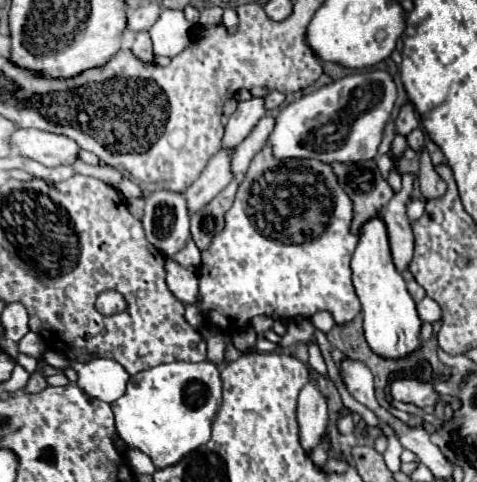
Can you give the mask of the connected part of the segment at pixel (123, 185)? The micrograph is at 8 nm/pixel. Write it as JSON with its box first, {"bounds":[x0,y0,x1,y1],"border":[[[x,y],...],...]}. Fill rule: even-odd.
{"bounds":[116,178,143,200],"border":[[[123,178],[116,190],[121,193],[125,199],[129,200],[131,198],[143,198],[141,189],[138,185],[134,184],[127,178]]]}

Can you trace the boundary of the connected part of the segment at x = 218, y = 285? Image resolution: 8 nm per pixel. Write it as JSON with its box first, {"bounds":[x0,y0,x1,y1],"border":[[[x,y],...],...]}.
{"bounds":[193,146,361,336],"border":[[[263,146],[253,162],[249,164],[249,170],[245,174],[245,178],[241,180],[239,184],[239,190],[237,190],[237,196],[235,196],[235,202],[233,206],[227,210],[225,214],[225,226],[221,230],[221,234],[215,234],[209,248],[201,252],[201,272],[199,272],[199,300],[193,302],[193,306],[197,306],[203,316],[207,318],[207,324],[213,328],[213,330],[219,330],[221,334],[227,334],[227,336],[235,336],[235,334],[241,334],[243,330],[247,330],[251,324],[251,320],[255,316],[267,316],[267,318],[273,318],[273,320],[281,320],[285,324],[291,324],[291,322],[301,322],[301,320],[309,320],[313,314],[317,312],[329,312],[335,320],[337,326],[345,326],[349,324],[355,314],[361,312],[361,304],[359,304],[359,298],[355,298],[355,288],[351,284],[351,256],[353,256],[353,250],[357,248],[357,242],[359,242],[359,236],[357,234],[351,234],[351,220],[353,220],[353,202],[351,198],[345,194],[345,190],[341,190],[341,184],[337,182],[337,174],[333,174],[333,168],[325,162],[317,162],[317,160],[299,160],[299,158],[285,158],[285,160],[277,160],[273,158],[273,154],[269,154],[269,146]]]}

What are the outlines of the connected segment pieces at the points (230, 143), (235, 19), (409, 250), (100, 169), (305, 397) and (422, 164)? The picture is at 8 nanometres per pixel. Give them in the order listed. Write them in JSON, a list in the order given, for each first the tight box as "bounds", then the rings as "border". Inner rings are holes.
[{"bounds":[223,88,269,148],"border":[[[263,88],[263,96],[253,96],[247,102],[239,102],[237,110],[231,114],[231,118],[225,126],[225,138],[223,138],[225,148],[235,148],[237,144],[241,144],[243,138],[257,124],[257,120],[267,112],[267,108],[265,108],[265,94],[267,92],[269,90]]]},{"bounds":[223,8,239,34],"border":[[[227,8],[225,14],[223,14],[223,26],[227,28],[229,34],[235,34],[237,32],[237,26],[239,26],[239,16],[233,8]]]},{"bounds":[381,174,413,272],"border":[[[405,174],[401,192],[391,198],[391,202],[383,208],[381,214],[387,226],[391,256],[399,272],[403,272],[413,258],[413,232],[411,232],[411,222],[405,214],[405,200],[409,200],[411,190],[413,190],[413,174]]]},{"bounds":[73,162,121,186],"border":[[[75,162],[73,168],[81,174],[87,174],[87,176],[95,176],[95,178],[101,178],[103,182],[111,184],[111,186],[117,186],[119,180],[121,180],[121,172],[117,172],[115,168],[109,168],[109,166],[87,166],[83,162]]]},{"bounds":[297,378,329,450],"border":[[[311,378],[299,394],[297,420],[301,428],[301,446],[305,450],[313,450],[325,434],[329,422],[327,402],[315,378]]]},{"bounds":[419,150,447,200],"border":[[[423,150],[419,154],[419,184],[421,184],[421,194],[431,200],[431,198],[441,198],[447,190],[443,178],[433,170],[431,158],[427,154],[427,150]]]}]

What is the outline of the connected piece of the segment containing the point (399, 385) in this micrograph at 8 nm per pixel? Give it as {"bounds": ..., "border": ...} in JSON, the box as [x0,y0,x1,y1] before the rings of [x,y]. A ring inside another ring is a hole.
{"bounds":[389,378,437,408],"border":[[[397,378],[391,382],[389,392],[395,400],[401,402],[413,402],[421,408],[425,406],[433,406],[437,394],[433,392],[429,382],[423,382],[419,378]]]}

